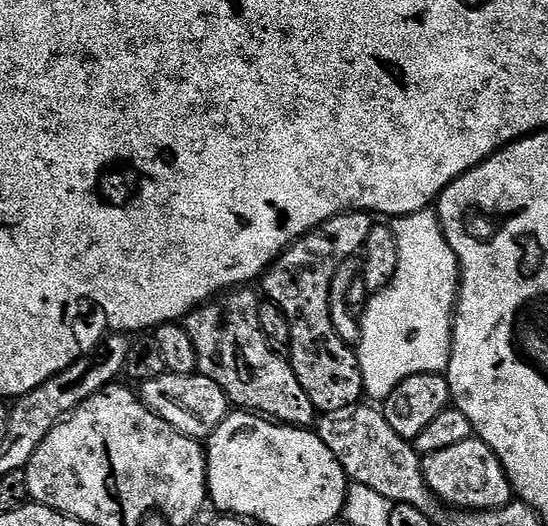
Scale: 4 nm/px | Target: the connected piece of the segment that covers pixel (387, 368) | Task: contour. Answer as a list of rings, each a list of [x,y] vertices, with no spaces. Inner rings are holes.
[[[435,210],[419,211],[418,213],[410,213],[409,215],[401,215],[393,218],[390,223],[394,237],[398,241],[398,273],[394,277],[394,281],[388,287],[375,292],[371,296],[372,300],[364,307],[364,316],[359,316],[360,338],[358,346],[355,348],[356,360],[360,363],[360,372],[362,373],[362,381],[364,382],[364,395],[367,398],[383,401],[390,397],[390,393],[394,393],[394,389],[398,389],[398,385],[402,385],[402,381],[406,381],[406,377],[414,377],[418,373],[444,373],[447,372],[448,362],[452,356],[452,325],[454,322],[454,312],[456,309],[456,300],[458,298],[458,288],[460,286],[460,263],[456,260],[454,249],[450,249],[450,245],[444,236],[444,230],[440,224],[440,216]]]

